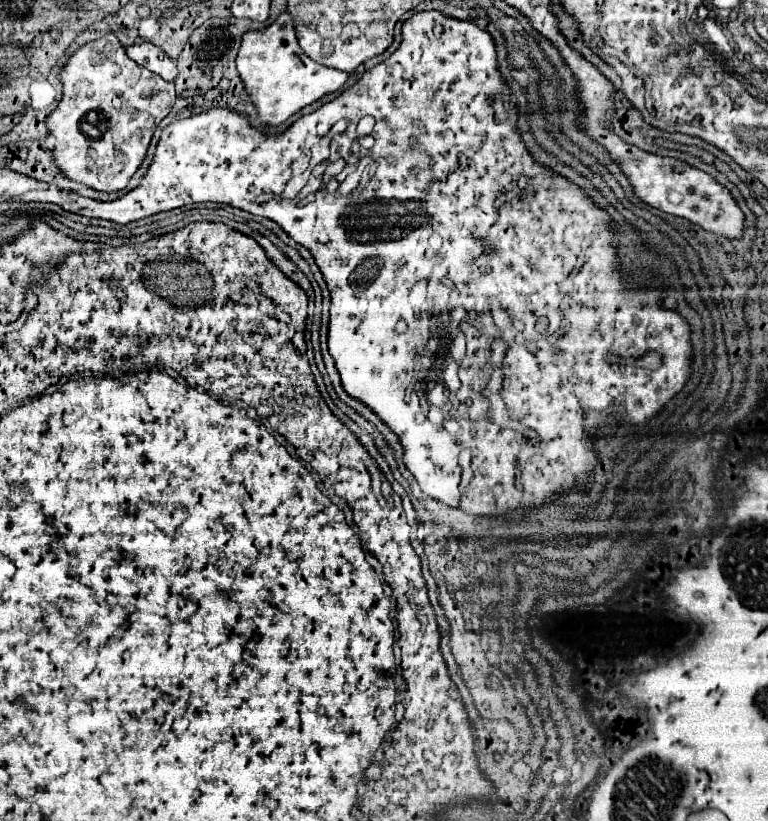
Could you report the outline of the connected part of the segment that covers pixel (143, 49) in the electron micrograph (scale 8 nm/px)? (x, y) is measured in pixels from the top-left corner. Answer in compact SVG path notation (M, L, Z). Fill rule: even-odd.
M144 41L144 43L130 45L130 47L126 47L126 53L132 61L136 61L138 65L160 75L164 81L174 81L176 75L178 75L176 63L166 55L166 51L162 51L154 43Z

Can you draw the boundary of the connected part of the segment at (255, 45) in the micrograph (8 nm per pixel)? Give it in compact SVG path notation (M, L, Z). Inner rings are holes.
M288 13L278 15L276 21L264 29L250 29L242 35L236 69L258 113L258 119L268 127L282 125L302 107L318 101L328 93L338 91L348 79L348 73L314 63L302 53Z

